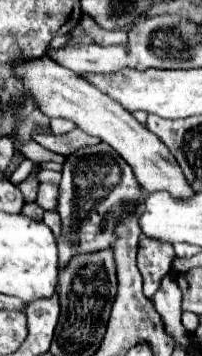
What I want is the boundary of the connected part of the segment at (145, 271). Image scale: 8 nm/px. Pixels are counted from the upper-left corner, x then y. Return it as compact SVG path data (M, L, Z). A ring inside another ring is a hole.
M141 237L137 265L143 275L143 291L147 297L153 297L159 281L169 273L173 259L175 253L171 243L155 243L155 239Z

